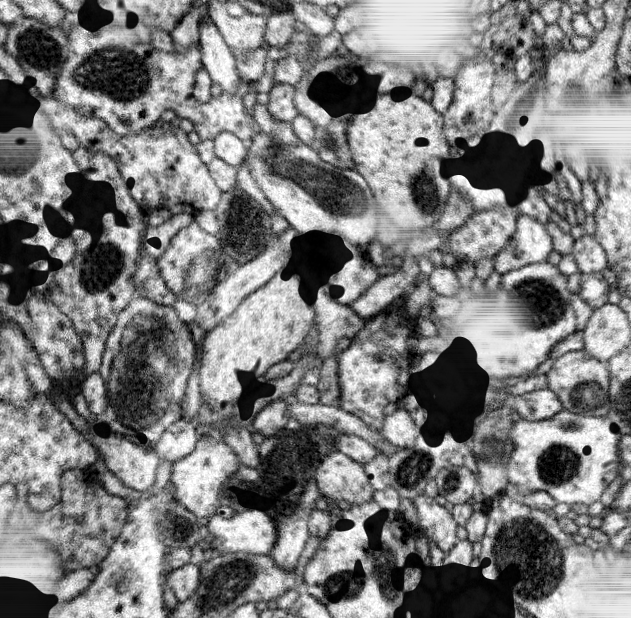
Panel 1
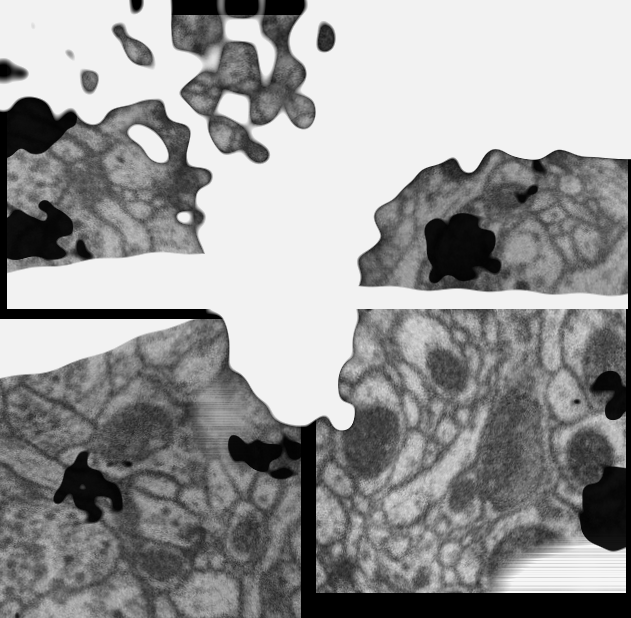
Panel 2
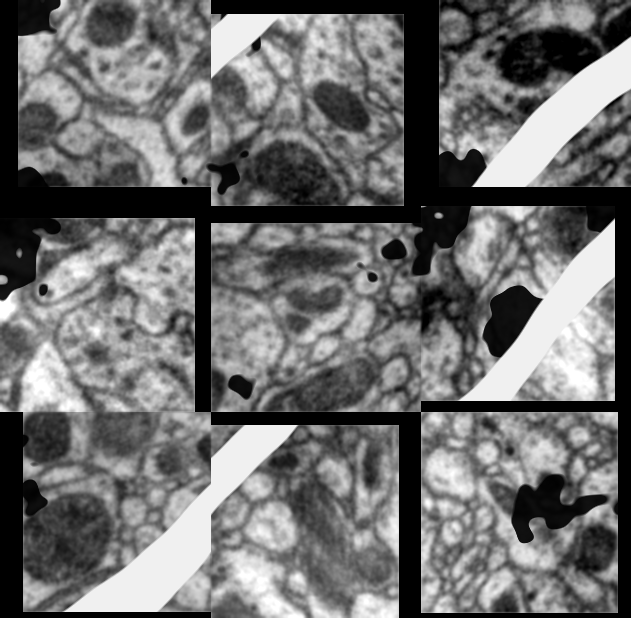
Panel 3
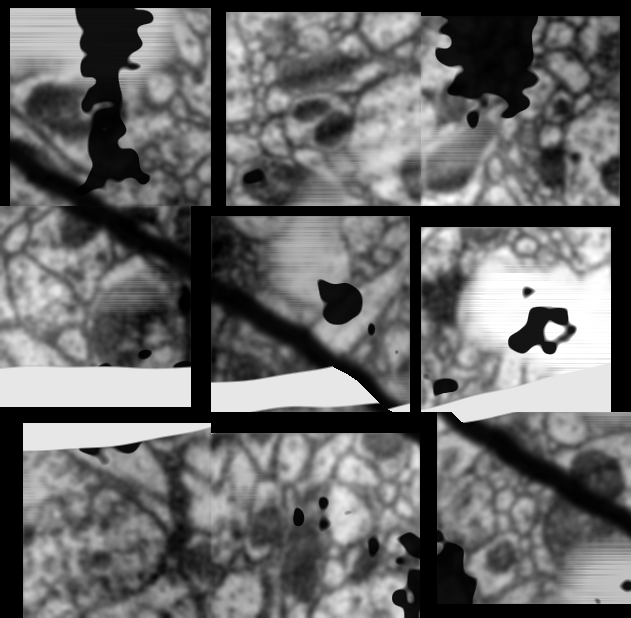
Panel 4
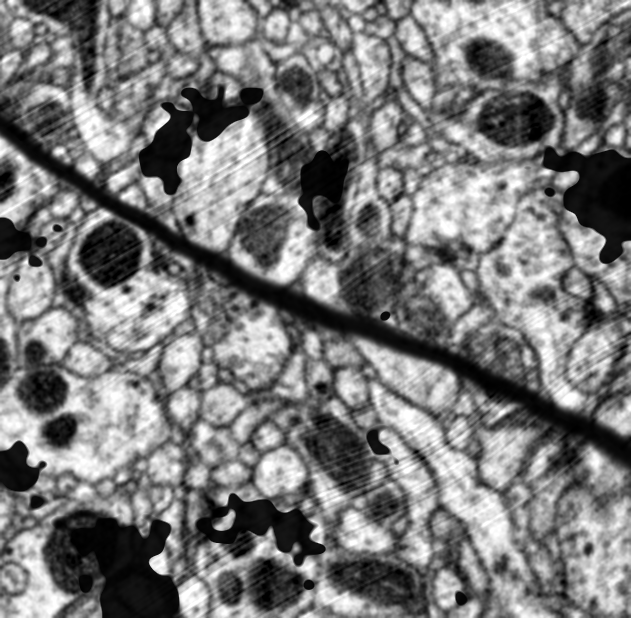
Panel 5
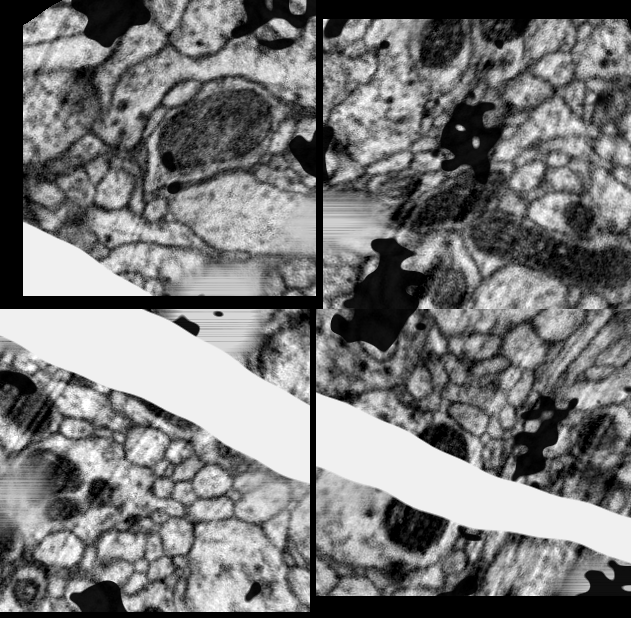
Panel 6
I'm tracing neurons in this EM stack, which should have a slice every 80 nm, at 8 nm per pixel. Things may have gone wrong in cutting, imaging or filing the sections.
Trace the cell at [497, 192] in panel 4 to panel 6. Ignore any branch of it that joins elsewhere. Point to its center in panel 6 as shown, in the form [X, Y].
[476, 421]

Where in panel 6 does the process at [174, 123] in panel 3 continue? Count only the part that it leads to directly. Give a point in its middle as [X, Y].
[259, 503]

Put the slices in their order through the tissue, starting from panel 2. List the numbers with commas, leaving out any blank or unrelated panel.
2, 4, 3, 1, 5, 6

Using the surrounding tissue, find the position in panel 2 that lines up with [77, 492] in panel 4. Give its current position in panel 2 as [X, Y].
[29, 506]

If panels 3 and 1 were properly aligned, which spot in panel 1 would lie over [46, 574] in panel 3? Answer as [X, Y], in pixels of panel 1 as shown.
[536, 590]

